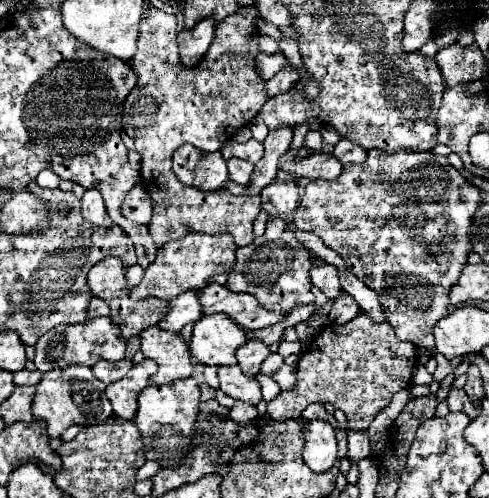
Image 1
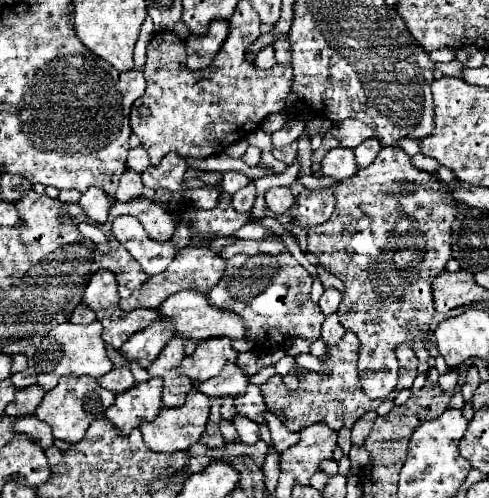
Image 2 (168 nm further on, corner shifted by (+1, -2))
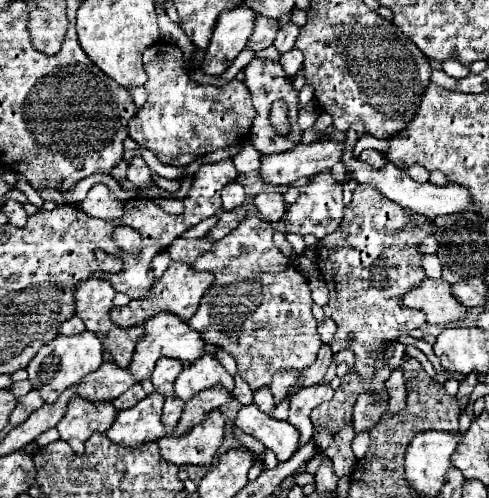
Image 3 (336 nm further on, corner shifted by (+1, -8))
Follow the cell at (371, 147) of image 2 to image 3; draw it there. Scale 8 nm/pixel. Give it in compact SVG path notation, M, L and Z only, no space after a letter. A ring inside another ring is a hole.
M364 150L362 154L360 154L360 158L364 160L364 162L368 162L372 168L382 168L386 162L384 162L384 158L382 158L382 154L378 152L378 150Z

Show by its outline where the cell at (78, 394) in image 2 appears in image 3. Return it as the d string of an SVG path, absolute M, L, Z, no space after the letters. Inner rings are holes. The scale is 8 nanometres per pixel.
M72 396L64 418L60 424L56 424L60 438L70 444L74 454L84 452L84 442L94 432L106 432L108 424L112 424L112 416L116 416L116 410L110 402L96 404L98 402L84 400L82 396Z

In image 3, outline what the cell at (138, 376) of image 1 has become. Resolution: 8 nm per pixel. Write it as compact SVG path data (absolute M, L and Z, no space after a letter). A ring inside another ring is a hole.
M156 390L140 400L140 404L136 404L134 408L118 410L106 436L126 448L136 448L140 446L140 442L166 436L166 428L160 422L162 404L164 396Z

